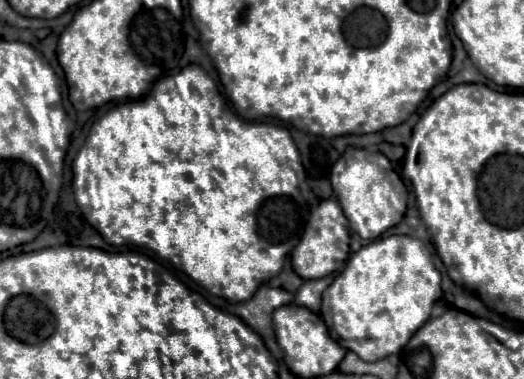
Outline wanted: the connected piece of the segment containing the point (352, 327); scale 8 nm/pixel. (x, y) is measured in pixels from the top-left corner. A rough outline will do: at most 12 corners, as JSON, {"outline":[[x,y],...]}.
{"outline":[[389,236],[323,292],[331,336],[399,354],[441,298],[427,246]]}

